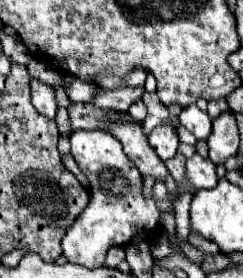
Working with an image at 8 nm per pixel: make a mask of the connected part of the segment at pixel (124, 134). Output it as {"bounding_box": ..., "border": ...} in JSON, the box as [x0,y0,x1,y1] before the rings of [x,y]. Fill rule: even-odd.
{"bounding_box":[105,122,167,180],"border":[[[109,122],[109,126],[105,126],[105,130],[109,134],[113,134],[125,154],[129,156],[129,160],[139,168],[139,172],[143,176],[153,176],[153,178],[159,178],[159,180],[165,180],[167,176],[167,168],[165,168],[165,162],[155,154],[155,150],[149,146],[149,140],[143,132],[143,126],[137,124],[137,122]]]}

